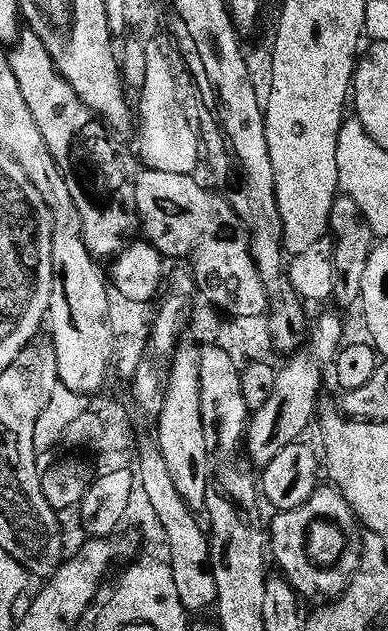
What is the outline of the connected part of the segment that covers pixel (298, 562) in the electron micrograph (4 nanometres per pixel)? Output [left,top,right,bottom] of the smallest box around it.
[269,484,365,600]

